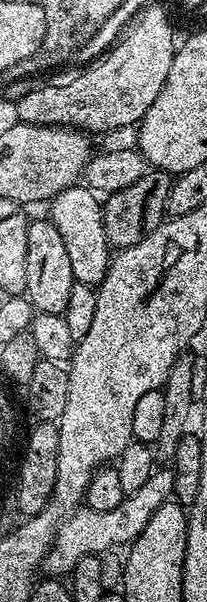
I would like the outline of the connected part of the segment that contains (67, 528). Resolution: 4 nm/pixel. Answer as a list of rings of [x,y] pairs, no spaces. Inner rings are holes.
[[[164,466],[161,472],[153,471],[145,480],[139,481],[136,488],[127,493],[114,510],[90,510],[86,506],[77,507],[68,513],[56,529],[56,536],[48,547],[42,565],[43,571],[52,578],[64,578],[71,573],[74,565],[82,558],[104,554],[108,547],[116,548],[119,544],[131,545],[138,538],[154,516],[154,510],[162,506],[167,500],[173,499],[174,476],[171,467]]]

